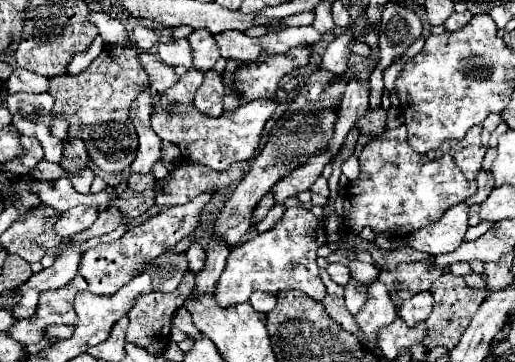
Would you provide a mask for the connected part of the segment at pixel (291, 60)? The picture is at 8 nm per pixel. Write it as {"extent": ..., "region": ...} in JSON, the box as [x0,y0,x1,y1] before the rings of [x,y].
{"extent":[234,45,308,101],"region":[[[298,45],[284,55],[268,55],[254,61],[244,61],[234,75],[238,77],[238,89],[246,93],[246,101],[252,101],[258,97],[274,97],[282,77],[298,67],[304,67],[306,63],[308,49]]]}

